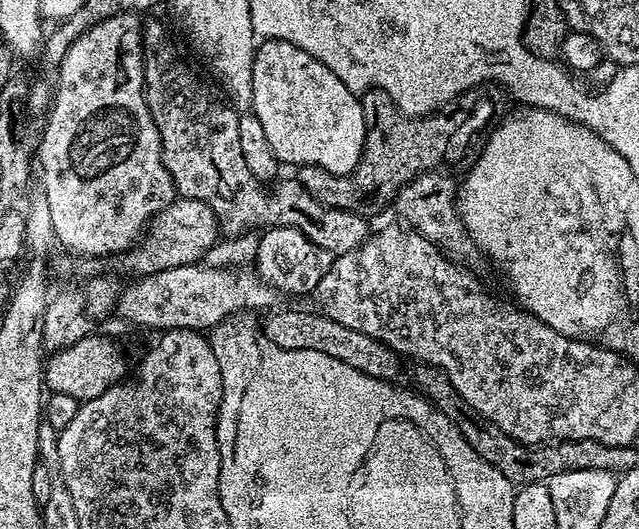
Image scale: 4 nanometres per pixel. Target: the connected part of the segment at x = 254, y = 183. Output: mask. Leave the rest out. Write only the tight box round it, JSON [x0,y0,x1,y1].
[142,21,367,256]

